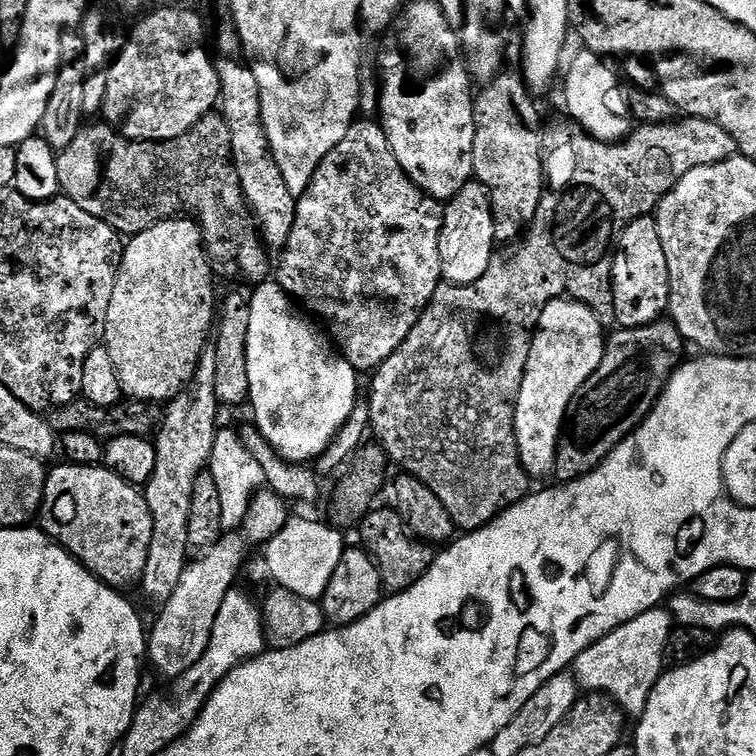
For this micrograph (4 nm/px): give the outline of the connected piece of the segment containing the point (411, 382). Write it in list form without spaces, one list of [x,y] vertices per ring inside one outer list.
[[[680,118],[671,124],[645,124],[629,132],[619,142],[596,140],[589,136],[583,128],[568,124],[556,124],[548,133],[545,131],[540,137],[546,191],[531,224],[526,229],[526,235],[519,245],[521,248],[513,256],[506,257],[505,260],[493,258],[486,274],[482,274],[482,278],[478,278],[472,284],[445,283],[437,288],[428,307],[420,313],[418,322],[410,330],[410,334],[404,339],[402,346],[398,346],[398,350],[394,350],[394,354],[390,358],[386,358],[386,362],[375,369],[374,375],[371,377],[371,379],[373,378],[372,393],[368,396],[366,407],[370,417],[371,431],[374,436],[376,432],[377,438],[380,439],[377,440],[379,447],[384,449],[387,459],[391,463],[393,460],[400,467],[401,473],[417,476],[425,486],[434,490],[434,494],[438,494],[438,502],[442,502],[442,506],[448,508],[453,525],[457,529],[464,528],[460,530],[475,530],[486,526],[495,516],[499,516],[521,498],[529,495],[530,477],[521,466],[513,420],[516,417],[516,400],[521,390],[524,367],[529,361],[532,336],[536,331],[536,324],[540,321],[542,310],[551,300],[569,296],[573,300],[584,302],[589,299],[587,296],[592,296],[592,300],[590,299],[592,312],[598,317],[601,324],[611,325],[616,318],[616,311],[612,305],[612,258],[618,233],[631,220],[655,213],[661,200],[664,199],[664,195],[682,178],[686,178],[686,174],[690,174],[690,170],[694,170],[698,166],[710,166],[714,162],[722,162],[737,155],[734,138],[730,138],[730,134],[726,134],[726,130],[722,130],[722,126],[709,120]]]

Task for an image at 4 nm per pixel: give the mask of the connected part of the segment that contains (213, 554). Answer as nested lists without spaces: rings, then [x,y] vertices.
[[[224,534],[216,543],[203,549],[197,558],[189,559],[182,570],[182,578],[178,578],[178,586],[174,594],[159,609],[156,621],[150,624],[150,631],[146,636],[146,660],[152,663],[152,668],[165,682],[177,680],[202,654],[206,654],[206,646],[210,646],[210,634],[214,634],[214,621],[218,619],[218,609],[226,594],[237,583],[240,576],[240,567],[244,564],[244,540],[240,534]]]

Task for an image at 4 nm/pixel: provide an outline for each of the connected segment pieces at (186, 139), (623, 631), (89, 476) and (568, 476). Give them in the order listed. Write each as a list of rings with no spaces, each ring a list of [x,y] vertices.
[[[212,114],[203,116],[200,121],[190,130],[186,130],[186,134],[182,134],[173,140],[125,140],[111,124],[107,122],[99,122],[100,124],[92,124],[96,122],[88,122],[80,129],[80,133],[74,142],[70,142],[70,146],[66,146],[56,157],[56,165],[58,166],[58,182],[63,195],[70,197],[74,202],[78,202],[78,206],[82,206],[82,210],[86,210],[86,214],[94,214],[94,218],[98,218],[102,222],[106,222],[111,228],[120,233],[121,237],[131,238],[146,230],[152,224],[158,223],[160,220],[168,220],[177,214],[187,214],[200,225],[201,234],[203,236],[204,251],[207,252],[207,259],[211,264],[213,273],[217,277],[220,276],[224,280],[229,280],[232,284],[252,284],[251,286],[259,286],[269,279],[270,264],[268,268],[269,249],[262,243],[259,231],[252,219],[252,212],[248,209],[248,204],[244,201],[242,194],[242,186],[238,182],[238,174],[235,166],[228,168],[228,163],[232,161],[232,147],[230,144],[224,144],[224,136],[220,136],[220,132],[212,132]]]
[[[663,607],[651,608],[646,614],[619,624],[613,632],[578,654],[574,661],[577,685],[585,693],[611,698],[625,713],[638,714],[646,706],[650,690],[654,690],[658,678],[666,671],[664,651],[673,627],[674,617]]]
[[[60,462],[56,469],[53,467],[44,487],[44,500],[40,504],[38,524],[48,535],[49,541],[66,549],[103,584],[109,584],[117,590],[128,590],[131,584],[139,585],[143,581],[152,537],[150,506],[137,485],[128,483],[106,466],[78,466]]]
[[[668,318],[637,328],[620,328],[607,337],[598,370],[582,382],[564,418],[564,431],[556,447],[557,481],[577,480],[593,472],[650,415],[668,379],[680,367],[684,348],[684,337]]]

